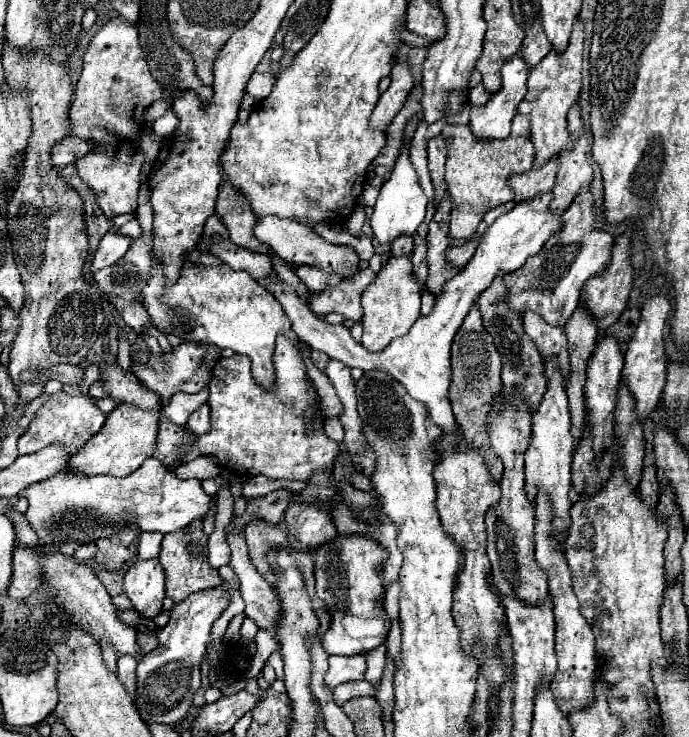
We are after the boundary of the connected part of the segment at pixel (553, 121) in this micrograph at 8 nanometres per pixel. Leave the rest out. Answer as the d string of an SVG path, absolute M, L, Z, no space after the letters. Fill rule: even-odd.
M578 18L574 22L574 30L570 36L570 44L564 52L550 50L538 66L532 68L528 78L528 92L524 100L518 104L518 112L530 118L532 142L536 146L534 168L546 164L552 156L556 156L564 148L572 148L572 138L568 132L566 112L574 104L580 88L582 88L582 48L584 48L584 22Z

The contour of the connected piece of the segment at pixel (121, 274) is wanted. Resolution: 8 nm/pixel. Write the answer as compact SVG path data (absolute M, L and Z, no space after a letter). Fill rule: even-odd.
M148 180L142 182L140 186L140 194L138 194L138 210L136 210L136 218L142 226L142 236L138 240L132 242L130 250L126 252L126 256L122 256L116 264L108 266L108 268L102 268L98 272L92 274L94 278L94 284L100 286L100 290L104 294L108 295L109 301L114 307L122 314L124 322L134 328L138 334L149 334L157 339L161 349L165 352L172 350L172 346L169 344L167 336L164 336L161 332L158 332L156 328L148 328L148 314L146 310L142 308L142 304L138 302L140 298L140 290L142 286L146 284L146 278L150 274L150 250L152 250L152 204L150 204L150 188L148 188Z

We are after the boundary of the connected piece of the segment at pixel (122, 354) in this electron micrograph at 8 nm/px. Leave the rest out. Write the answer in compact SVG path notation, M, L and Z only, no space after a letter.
M124 338L124 340L120 342L120 352L118 352L118 360L116 360L116 364L118 364L122 370L130 370L130 362L132 362L132 352L130 352L130 344L128 344L128 340Z

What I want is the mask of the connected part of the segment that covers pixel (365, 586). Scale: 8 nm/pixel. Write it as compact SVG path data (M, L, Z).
M338 534L334 540L318 546L312 558L314 558L316 596L326 602L328 612L332 616L330 628L322 636L324 650L328 654L356 656L356 654L368 654L370 650L378 648L386 640L386 634L374 630L372 624L374 618L382 618L386 628L390 628L390 618L382 602L386 592L382 578L382 568L388 558L386 548L382 548L376 540L364 534L350 534L350 536Z

